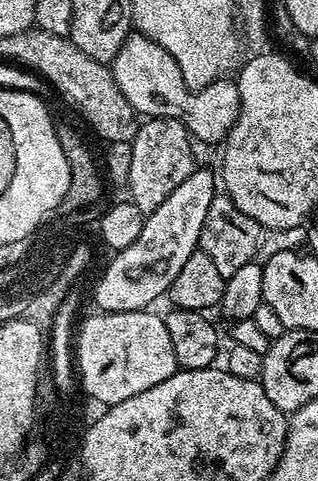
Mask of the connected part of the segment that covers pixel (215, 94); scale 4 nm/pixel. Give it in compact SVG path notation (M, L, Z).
M138 31L129 34L110 63L110 68L122 95L136 114L145 118L177 118L197 142L223 142L240 113L240 88L237 82L220 78L200 92L189 90L174 57Z

